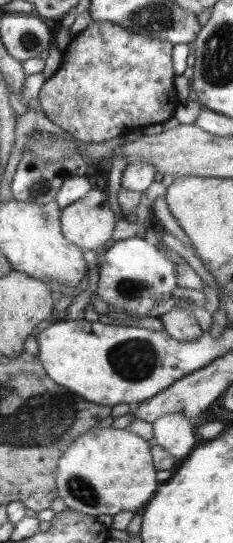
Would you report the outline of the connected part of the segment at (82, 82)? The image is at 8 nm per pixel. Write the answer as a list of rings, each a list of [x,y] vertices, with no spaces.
[[[90,22],[86,29],[73,36],[63,51],[60,69],[42,85],[38,100],[41,111],[62,130],[82,142],[104,142],[124,136],[140,125],[162,124],[172,118],[180,99],[174,92],[172,43],[156,37],[136,33],[112,22]]]

